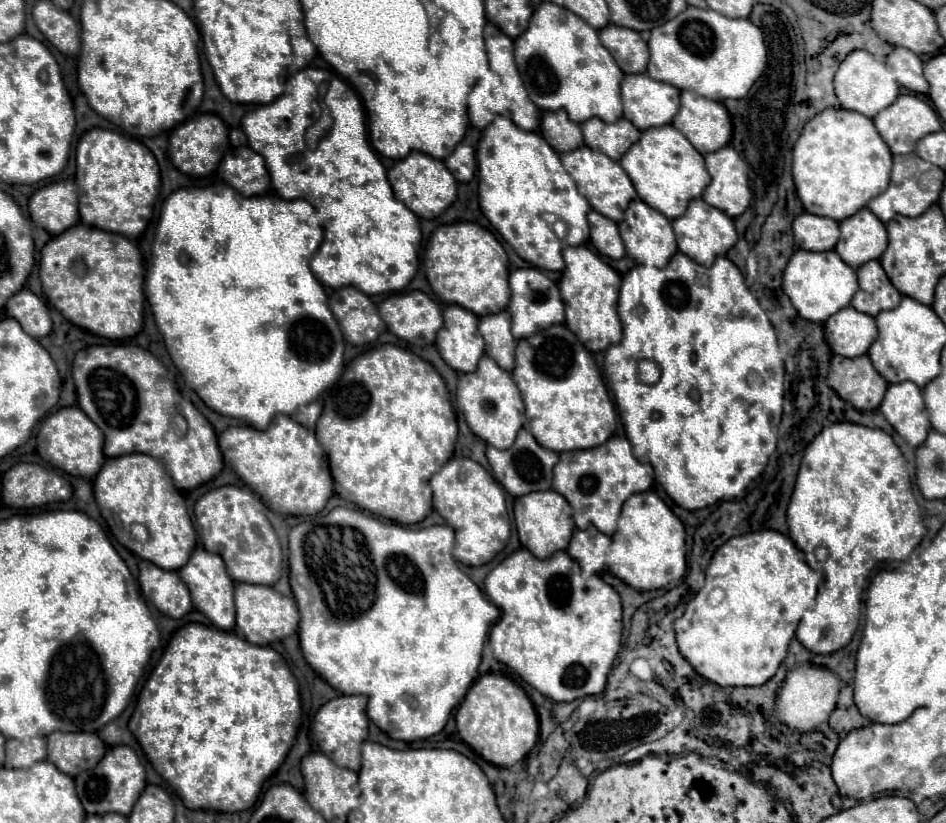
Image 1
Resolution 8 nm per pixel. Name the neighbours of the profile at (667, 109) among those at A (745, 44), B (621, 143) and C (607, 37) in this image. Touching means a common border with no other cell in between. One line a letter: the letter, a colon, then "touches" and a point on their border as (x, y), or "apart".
A: touches (661, 80)
B: touches (632, 123)
C: touches (634, 72)

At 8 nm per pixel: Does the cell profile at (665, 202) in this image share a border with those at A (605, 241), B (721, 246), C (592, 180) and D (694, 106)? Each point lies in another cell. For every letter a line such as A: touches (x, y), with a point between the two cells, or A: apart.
A: apart
B: touches (686, 208)
C: touches (629, 177)
D: touches (687, 139)

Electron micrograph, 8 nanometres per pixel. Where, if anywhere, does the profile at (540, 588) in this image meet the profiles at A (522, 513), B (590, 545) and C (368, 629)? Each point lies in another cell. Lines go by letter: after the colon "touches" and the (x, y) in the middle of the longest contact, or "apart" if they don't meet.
A: touches (541, 558)
B: touches (578, 567)
C: touches (495, 607)

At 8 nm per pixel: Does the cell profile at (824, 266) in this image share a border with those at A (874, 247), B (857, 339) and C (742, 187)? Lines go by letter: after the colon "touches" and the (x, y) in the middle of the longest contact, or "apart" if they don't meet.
A: touches (844, 260)
B: touches (835, 312)
C: apart

